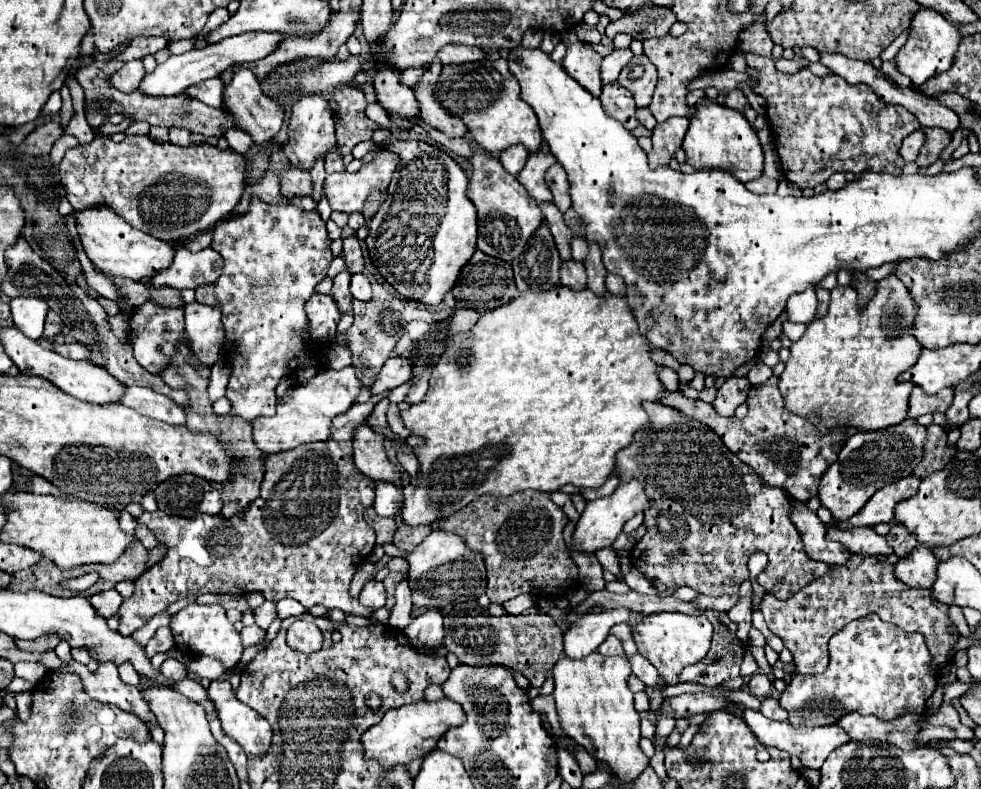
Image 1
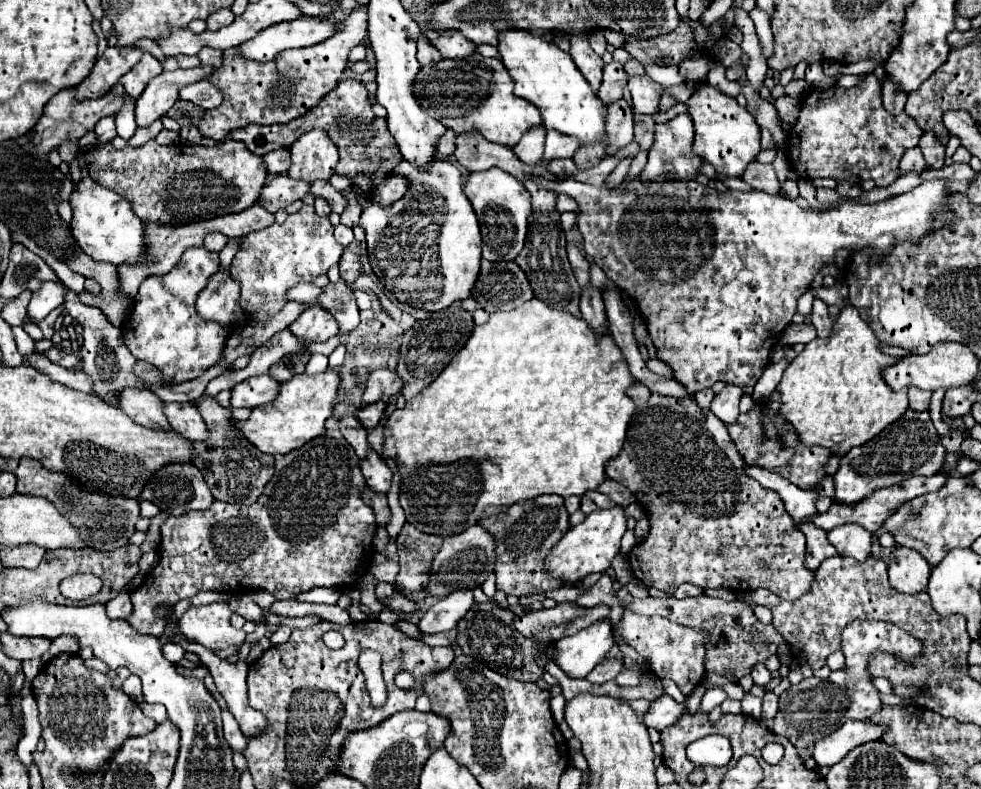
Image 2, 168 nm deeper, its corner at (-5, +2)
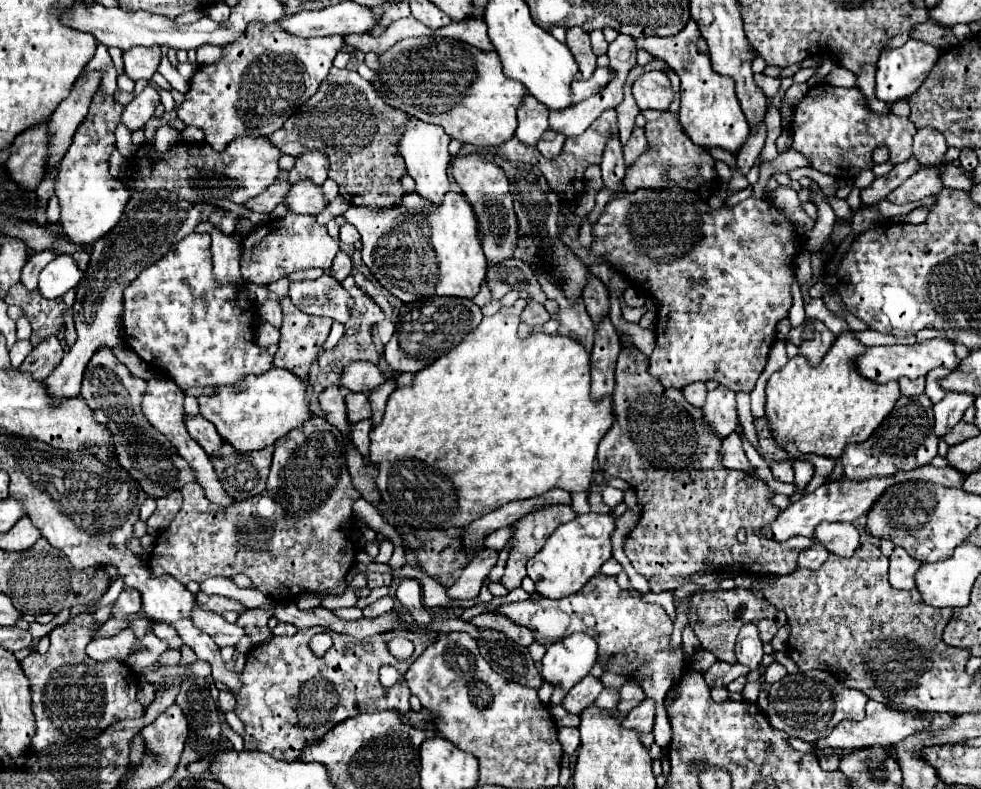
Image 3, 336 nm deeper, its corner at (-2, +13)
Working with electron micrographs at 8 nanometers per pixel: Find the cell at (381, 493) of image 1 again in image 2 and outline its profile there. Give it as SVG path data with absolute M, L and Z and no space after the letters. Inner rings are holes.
M374 451L368 453L368 459L364 459L360 463L360 469L366 477L366 483L370 489L374 489L376 493L388 493L390 485L392 485L392 471L388 469L388 465L384 463L384 459L380 455L376 455Z

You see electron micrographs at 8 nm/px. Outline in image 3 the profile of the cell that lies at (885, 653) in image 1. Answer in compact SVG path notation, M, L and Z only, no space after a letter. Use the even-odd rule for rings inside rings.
M829 672L787 674L783 680L775 682L769 690L767 718L771 726L775 726L777 730L785 730L789 736L815 744L827 734L827 730L833 730L839 722L861 720L865 716L865 704L867 696L859 690L841 686L835 674Z

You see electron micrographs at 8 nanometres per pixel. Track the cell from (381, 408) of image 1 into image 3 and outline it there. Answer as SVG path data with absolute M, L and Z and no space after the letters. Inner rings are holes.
M349 392L345 396L345 404L347 404L347 418L349 422L359 422L359 420L365 420L365 418L371 418L371 408L369 408L369 398L365 392L359 392L359 394L353 394Z

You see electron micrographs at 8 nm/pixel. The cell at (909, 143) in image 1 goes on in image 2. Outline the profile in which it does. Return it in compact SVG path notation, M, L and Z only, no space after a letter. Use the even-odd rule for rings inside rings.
M918 147L914 149L908 149L900 161L900 169L902 173L908 173L908 171L922 171L926 167L926 161L922 157L922 151Z

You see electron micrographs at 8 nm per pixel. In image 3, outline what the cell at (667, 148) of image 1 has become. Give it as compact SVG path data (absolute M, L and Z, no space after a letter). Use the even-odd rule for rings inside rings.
M663 112L657 120L647 122L645 126L645 134L647 134L647 144L649 150L645 150L637 162L627 170L625 178L623 178L623 186L625 192L631 190L639 190L639 188L651 188L651 190L663 190L663 188L683 188L683 190L699 190L703 184L709 182L709 186L713 182L717 182L717 172L715 172L715 160L711 158L711 154L701 148L695 146L689 136L679 128L675 114L671 112Z

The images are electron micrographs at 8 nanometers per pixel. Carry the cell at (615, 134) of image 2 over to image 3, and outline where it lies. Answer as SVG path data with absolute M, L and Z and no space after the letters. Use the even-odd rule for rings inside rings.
M611 136L603 154L603 162L601 162L601 172L603 172L603 182L607 190L613 190L617 194L623 194L625 190L619 190L621 180L625 176L627 166L623 164L623 150L621 150L621 142L617 136Z

